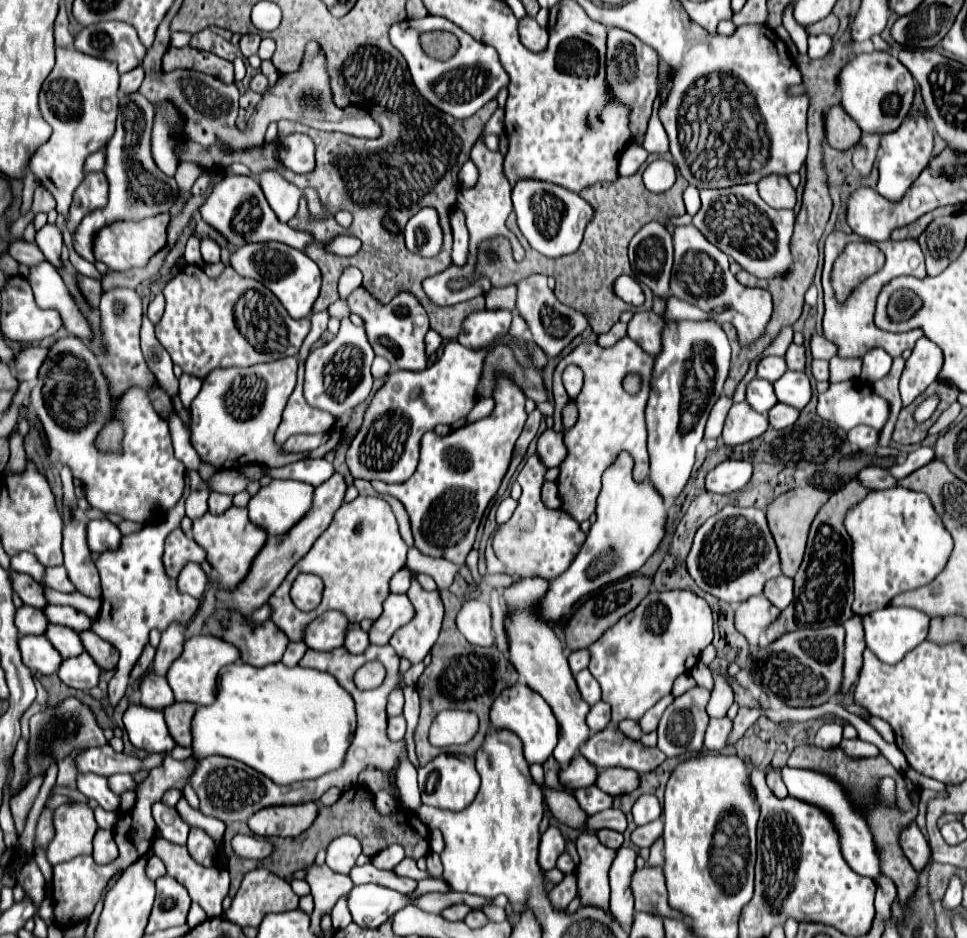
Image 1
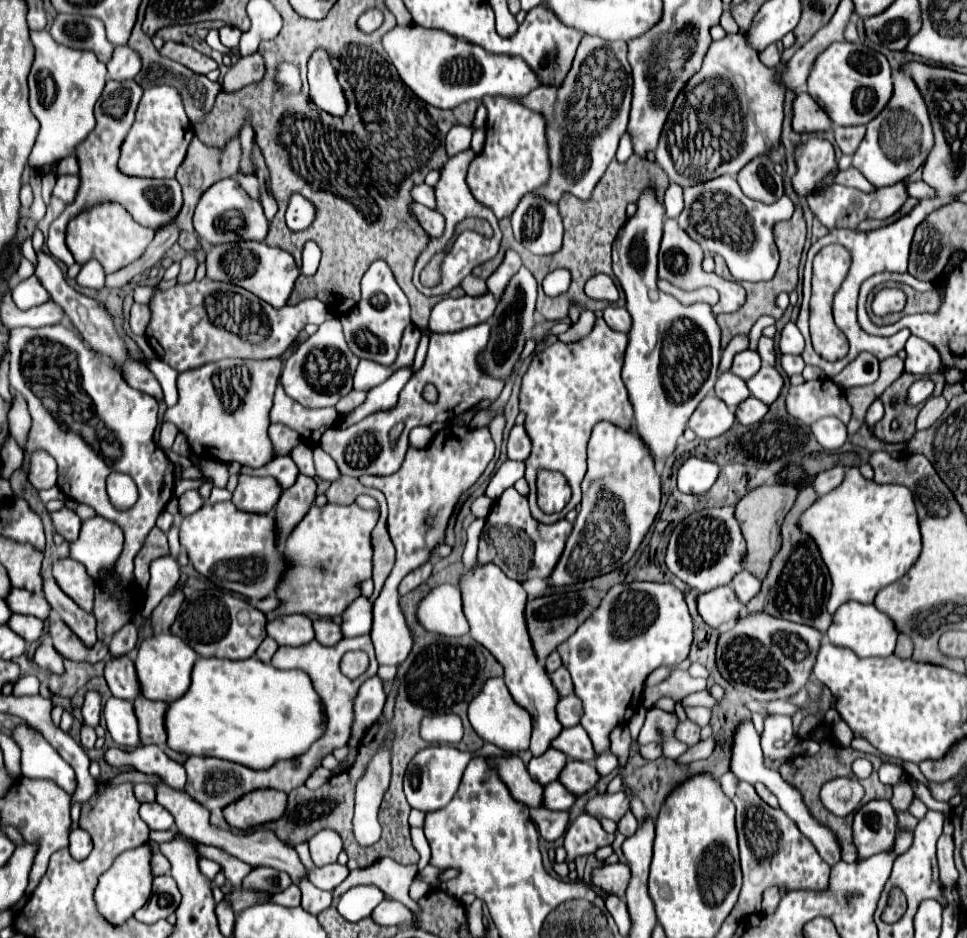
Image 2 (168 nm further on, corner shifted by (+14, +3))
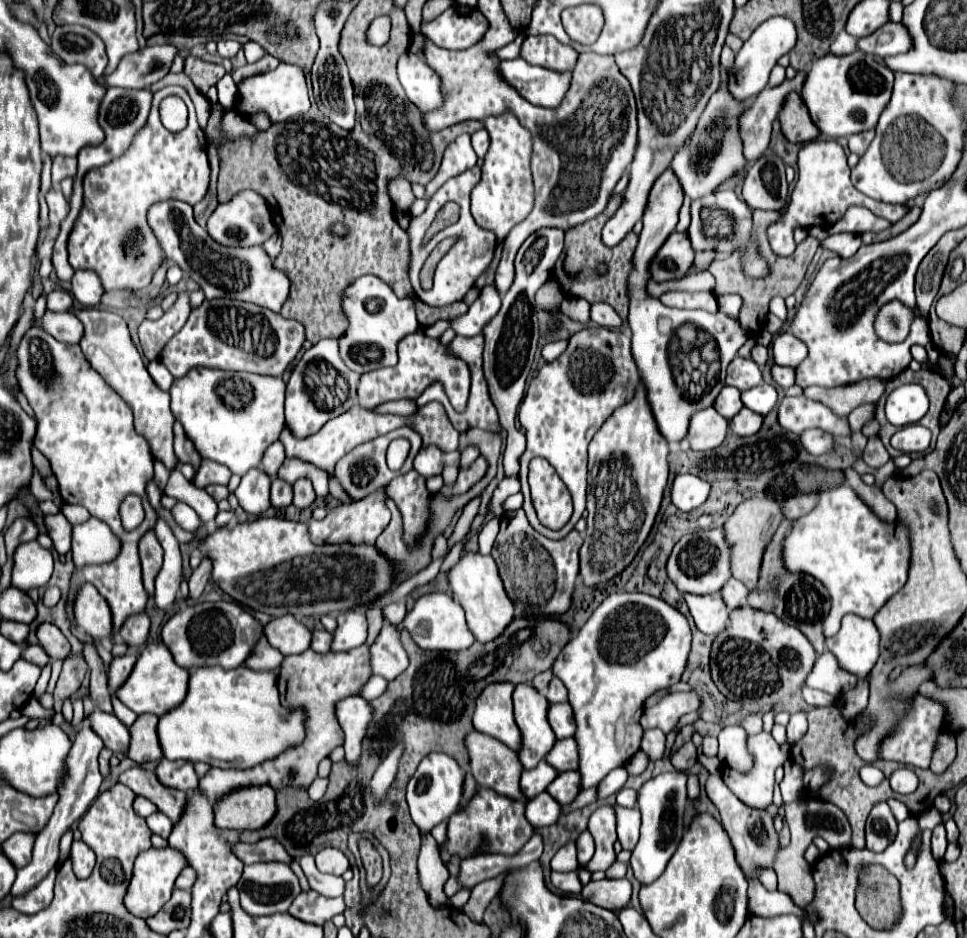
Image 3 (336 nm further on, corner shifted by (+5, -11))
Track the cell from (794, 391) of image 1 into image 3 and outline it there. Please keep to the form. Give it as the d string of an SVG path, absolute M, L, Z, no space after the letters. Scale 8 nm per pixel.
M759 384L759 386L743 392L741 398L743 398L745 408L749 408L761 416L767 416L777 404L777 390L771 384Z

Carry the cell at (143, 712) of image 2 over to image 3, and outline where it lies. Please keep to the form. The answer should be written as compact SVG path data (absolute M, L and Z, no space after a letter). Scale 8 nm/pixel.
M141 714L131 726L131 746L127 756L133 762L143 764L163 758L163 750L157 738L157 724L159 718L155 714Z

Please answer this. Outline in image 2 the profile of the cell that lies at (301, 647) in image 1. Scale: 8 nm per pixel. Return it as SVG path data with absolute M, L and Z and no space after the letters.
M266 636L266 638L262 640L262 644L260 644L260 648L256 650L256 658L262 660L262 662L270 662L270 658L274 656L276 650L278 650L278 644L276 644L270 636Z

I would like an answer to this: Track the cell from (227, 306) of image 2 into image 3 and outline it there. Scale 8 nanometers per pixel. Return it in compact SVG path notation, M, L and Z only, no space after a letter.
M215 298L205 300L201 306L191 310L187 324L165 344L159 360L175 378L183 378L197 366L281 376L301 350L303 342L305 330L301 322L285 320L281 314L265 310L257 304Z

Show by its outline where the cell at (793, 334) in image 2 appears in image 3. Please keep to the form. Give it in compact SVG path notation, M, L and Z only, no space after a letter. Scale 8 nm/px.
M783 332L773 340L773 360L781 366L799 366L807 358L807 346L791 332Z

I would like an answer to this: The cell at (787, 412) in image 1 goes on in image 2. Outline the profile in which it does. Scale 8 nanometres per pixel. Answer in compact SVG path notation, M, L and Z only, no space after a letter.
M748 396L738 408L736 408L736 420L740 424L756 424L766 414L766 404L762 404L758 398Z

